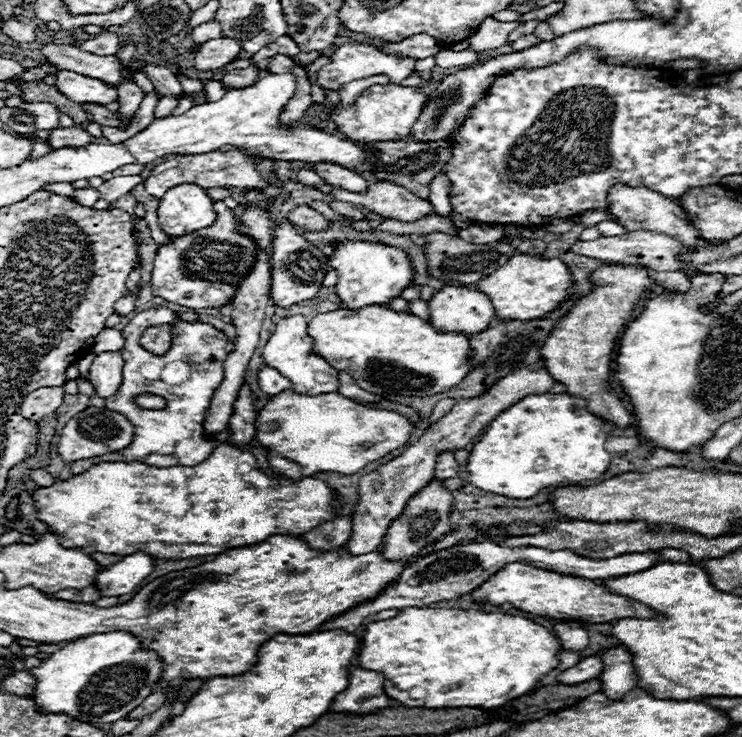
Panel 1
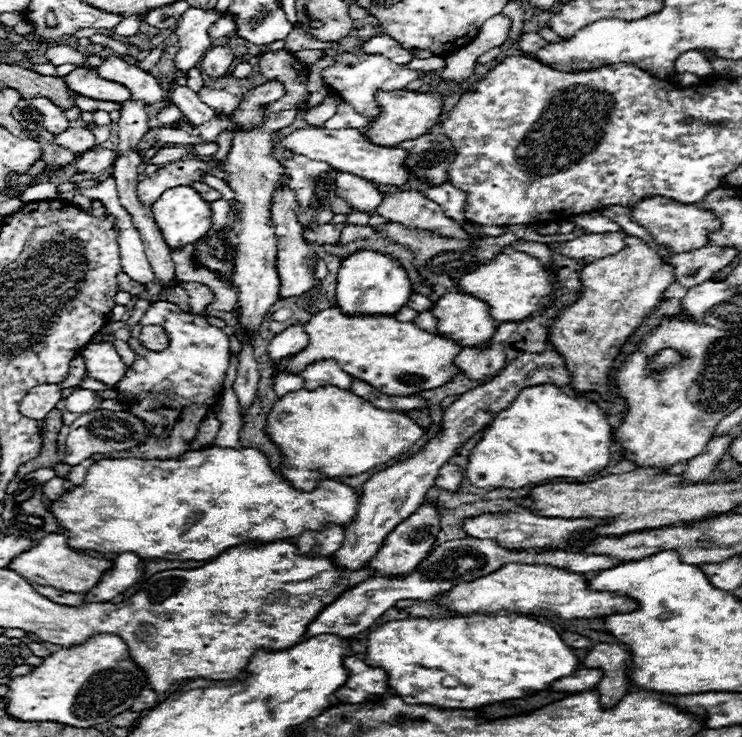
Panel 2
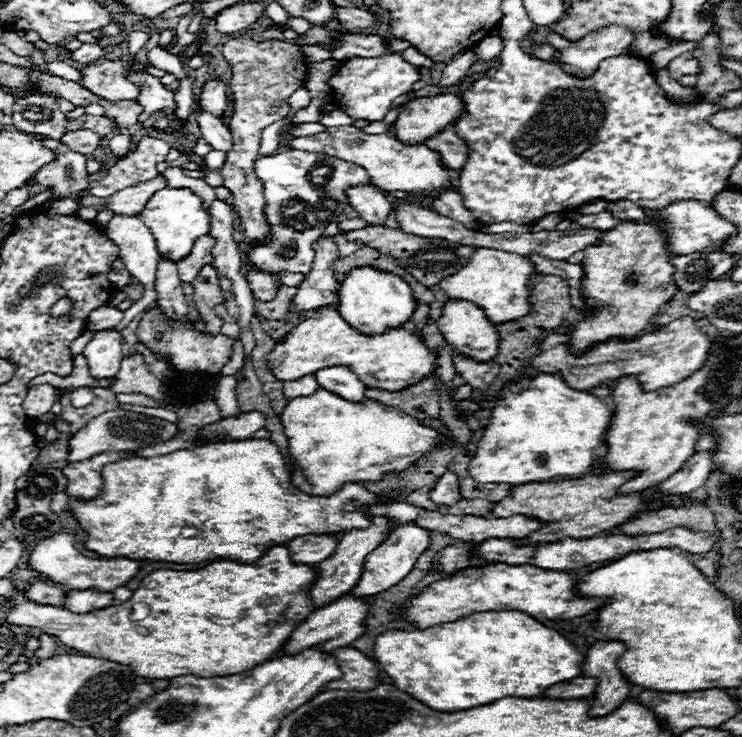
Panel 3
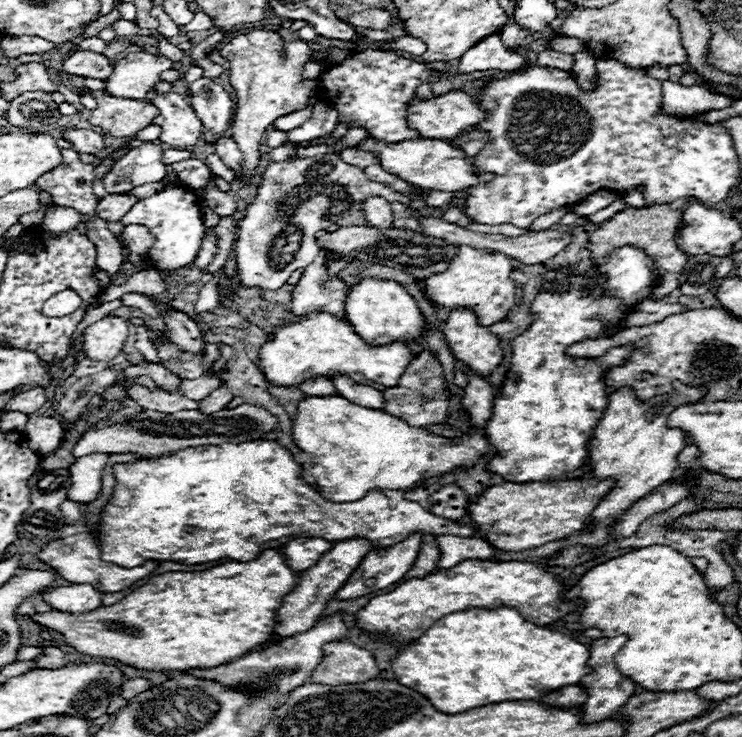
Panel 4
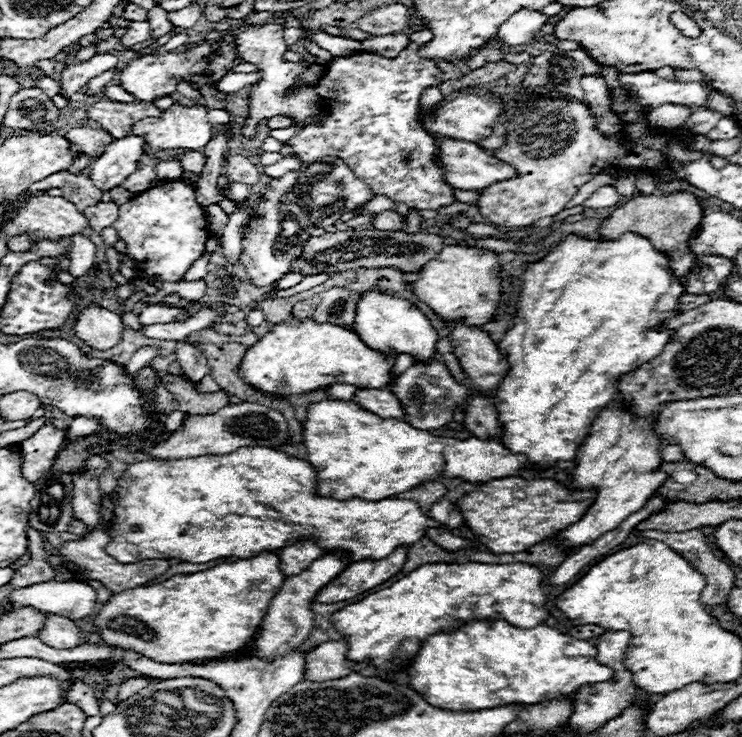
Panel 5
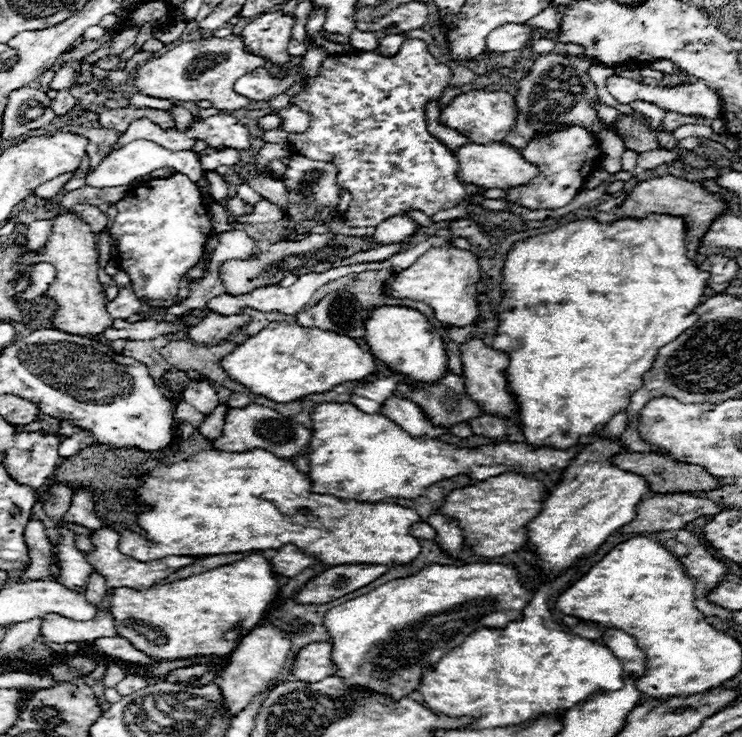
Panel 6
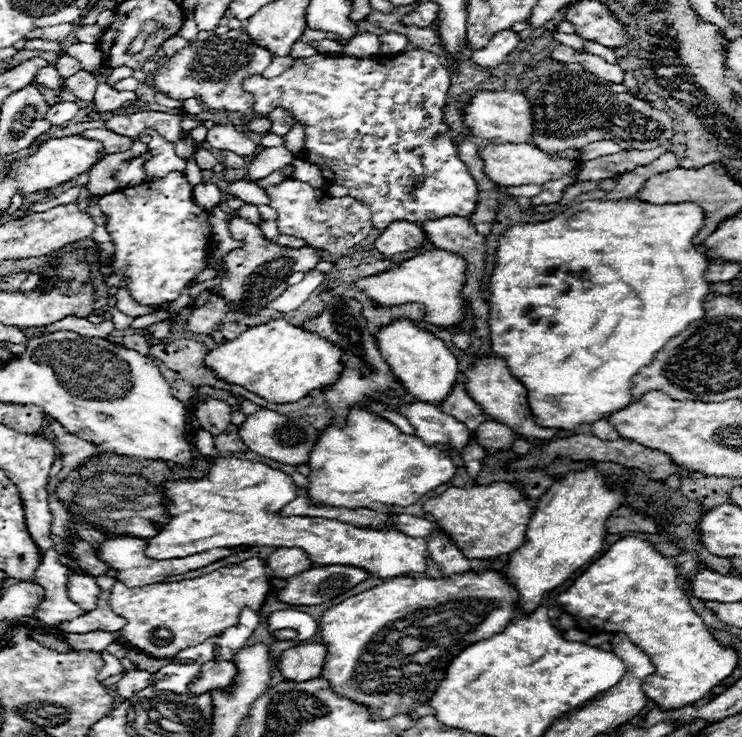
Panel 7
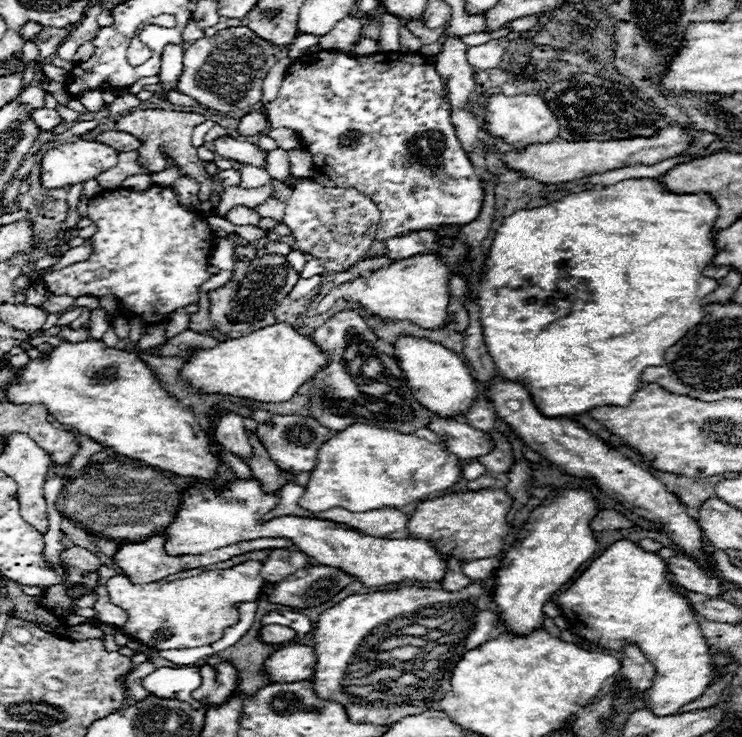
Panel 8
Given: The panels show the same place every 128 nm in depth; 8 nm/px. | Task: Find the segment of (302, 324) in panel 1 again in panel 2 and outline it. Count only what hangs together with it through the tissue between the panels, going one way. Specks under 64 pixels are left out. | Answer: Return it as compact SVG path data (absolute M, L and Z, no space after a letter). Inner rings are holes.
M294 324L272 338L272 342L268 344L268 356L276 364L280 358L288 354L296 354L298 350L306 348L306 344L308 344L308 336L302 332L298 324ZM332 360L310 364L300 376L306 382L304 384L306 390L316 390L320 386L336 386L336 388L342 388L342 390L350 390L350 386L352 386L352 376L346 374Z

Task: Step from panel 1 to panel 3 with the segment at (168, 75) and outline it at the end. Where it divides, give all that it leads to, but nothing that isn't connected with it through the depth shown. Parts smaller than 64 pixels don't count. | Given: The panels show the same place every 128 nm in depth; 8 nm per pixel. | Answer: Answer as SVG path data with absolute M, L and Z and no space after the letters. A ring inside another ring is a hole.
M198 110L198 118L196 118L202 138L212 146L212 150L222 150L222 152L230 152L232 148L232 134L228 132L228 126L224 126L222 120L218 120L216 116L208 114L208 112L200 112Z

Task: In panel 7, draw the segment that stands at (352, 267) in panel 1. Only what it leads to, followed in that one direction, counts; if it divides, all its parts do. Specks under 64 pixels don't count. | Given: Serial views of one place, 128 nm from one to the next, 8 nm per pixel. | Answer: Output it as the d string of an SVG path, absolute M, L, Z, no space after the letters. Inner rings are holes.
M398 320L382 328L380 334L376 336L376 342L396 378L416 400L426 400L428 404L436 406L438 402L444 400L444 396L448 396L454 390L454 384L458 382L460 374L458 358L434 334L420 330L410 320Z

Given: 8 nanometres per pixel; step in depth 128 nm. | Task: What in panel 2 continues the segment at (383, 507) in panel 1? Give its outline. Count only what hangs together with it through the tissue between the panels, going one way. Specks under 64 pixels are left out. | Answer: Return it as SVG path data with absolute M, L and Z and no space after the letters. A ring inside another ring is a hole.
M548 350L542 354L522 354L516 360L512 360L498 376L494 376L484 386L478 386L466 394L462 394L452 406L444 410L444 432L438 434L434 440L430 440L418 454L412 458L398 462L378 474L374 474L362 488L358 508L356 508L356 520L354 524L346 526L346 540L338 552L334 552L332 560L336 568L346 570L358 570L366 566L372 556L380 550L384 538L400 524L404 522L416 508L420 506L424 494L428 488L434 486L434 480L438 478L438 470L442 464L448 462L450 456L456 454L456 450L478 430L488 426L494 416L510 406L510 402L520 394L522 388L536 386L536 384L556 384L556 386L568 386L572 382L572 374L568 372L562 356L556 350Z

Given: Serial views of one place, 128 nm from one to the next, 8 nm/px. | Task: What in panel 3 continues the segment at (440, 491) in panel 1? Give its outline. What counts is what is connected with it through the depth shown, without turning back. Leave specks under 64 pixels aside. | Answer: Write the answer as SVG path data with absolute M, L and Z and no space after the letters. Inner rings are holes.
M406 524L406 526L394 528L388 534L388 538L374 552L370 552L366 556L364 572L362 572L358 584L350 590L350 594L352 596L370 596L370 594L384 592L390 586L398 584L402 578L406 578L410 574L410 570L414 568L418 556L428 548L428 544L430 544L430 532L416 526L416 524Z

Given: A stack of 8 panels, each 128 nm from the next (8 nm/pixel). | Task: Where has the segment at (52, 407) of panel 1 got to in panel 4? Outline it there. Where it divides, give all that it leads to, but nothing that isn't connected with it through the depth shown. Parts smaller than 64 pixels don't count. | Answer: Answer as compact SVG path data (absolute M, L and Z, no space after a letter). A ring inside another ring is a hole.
M32 388L32 390L24 390L18 392L4 408L8 412L22 412L22 414L34 414L38 412L46 402L46 392L42 388Z

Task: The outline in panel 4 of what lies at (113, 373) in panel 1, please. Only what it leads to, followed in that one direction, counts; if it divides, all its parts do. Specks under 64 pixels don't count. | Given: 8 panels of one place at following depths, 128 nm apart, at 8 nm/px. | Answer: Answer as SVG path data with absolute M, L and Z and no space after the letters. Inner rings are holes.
M104 316L82 332L86 356L90 360L112 360L120 354L128 336L128 324L120 316Z

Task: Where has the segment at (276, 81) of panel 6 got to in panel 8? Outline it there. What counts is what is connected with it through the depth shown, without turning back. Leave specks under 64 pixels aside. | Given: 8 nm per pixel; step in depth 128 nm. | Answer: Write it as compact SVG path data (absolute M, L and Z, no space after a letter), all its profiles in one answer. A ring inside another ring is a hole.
M322 50L316 54L322 54L322 58L302 56L294 60L284 74L276 100L262 110L270 128L290 128L298 132L300 146L312 154L316 168L334 180L336 186L352 186L374 200L382 214L376 240L384 242L390 236L406 232L430 230L444 224L464 226L476 220L482 208L484 188L454 132L444 100L444 82L434 64L420 54L404 52L348 56Z

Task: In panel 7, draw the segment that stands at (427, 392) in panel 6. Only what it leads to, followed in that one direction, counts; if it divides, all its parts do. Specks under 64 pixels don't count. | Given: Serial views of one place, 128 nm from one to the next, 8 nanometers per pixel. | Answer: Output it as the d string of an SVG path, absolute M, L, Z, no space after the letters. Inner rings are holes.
M458 384L454 388L454 392L442 402L438 404L438 408L454 418L458 418L460 422L464 422L468 426L468 430L476 430L482 422L490 420L490 416L468 396L468 392L464 390L462 384Z

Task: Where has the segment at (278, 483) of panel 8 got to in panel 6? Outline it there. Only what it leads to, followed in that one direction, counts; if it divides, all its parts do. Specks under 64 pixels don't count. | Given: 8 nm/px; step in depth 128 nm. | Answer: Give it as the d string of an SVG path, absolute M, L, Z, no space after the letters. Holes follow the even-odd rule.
M224 404L216 406L214 412L210 416L204 418L204 424L200 426L200 434L210 438L210 440L216 440L220 434L222 434L222 428L224 428L224 416L226 416L226 408Z

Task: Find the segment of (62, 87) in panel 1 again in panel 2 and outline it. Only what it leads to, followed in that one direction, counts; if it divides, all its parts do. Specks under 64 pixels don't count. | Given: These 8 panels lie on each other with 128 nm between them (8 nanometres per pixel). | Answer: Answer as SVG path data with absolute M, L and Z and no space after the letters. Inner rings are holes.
M76 68L68 76L64 76L70 90L94 100L110 100L110 102L126 102L132 98L130 90L112 80L104 80L92 68Z

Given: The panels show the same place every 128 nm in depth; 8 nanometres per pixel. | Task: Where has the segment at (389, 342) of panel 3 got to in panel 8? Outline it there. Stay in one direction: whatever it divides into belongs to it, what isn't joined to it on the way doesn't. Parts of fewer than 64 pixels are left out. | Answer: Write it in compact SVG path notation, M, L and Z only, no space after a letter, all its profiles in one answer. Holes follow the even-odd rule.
M274 324L274 326L266 326L262 330L256 330L256 332L248 334L248 336L220 342L216 348L196 352L186 362L186 368L182 368L182 380L186 380L194 392L222 394L222 396L238 396L238 398L244 398L244 400L278 404L278 402L290 400L298 392L298 388L306 380L310 380L326 364L328 364L326 354L316 344L312 344L310 338L302 336L300 332L296 332L288 324Z

